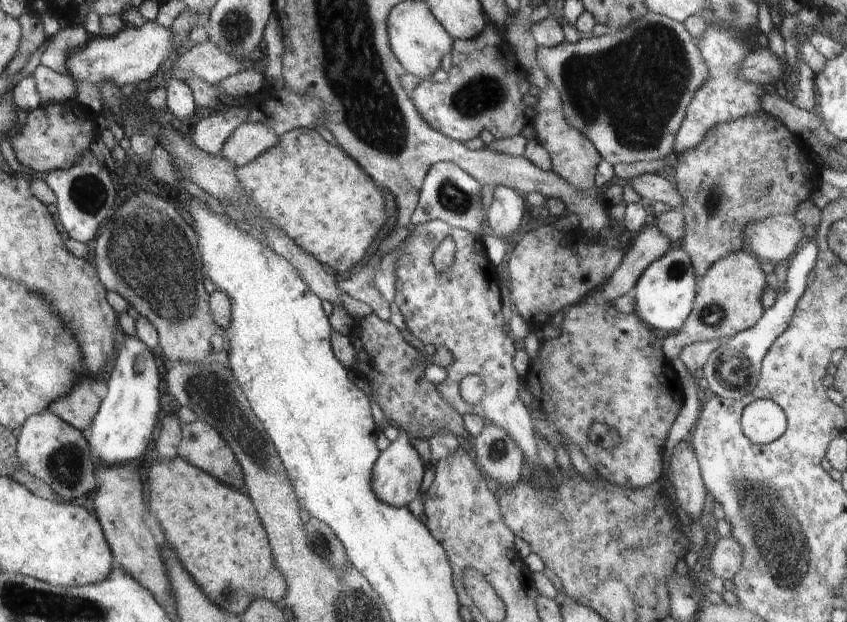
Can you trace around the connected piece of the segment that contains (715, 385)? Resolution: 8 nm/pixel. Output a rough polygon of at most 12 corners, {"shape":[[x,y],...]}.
{"shape":[[817,242],[789,262],[776,302],[724,339],[702,367],[708,388],[740,400],[788,328],[815,268]]}

